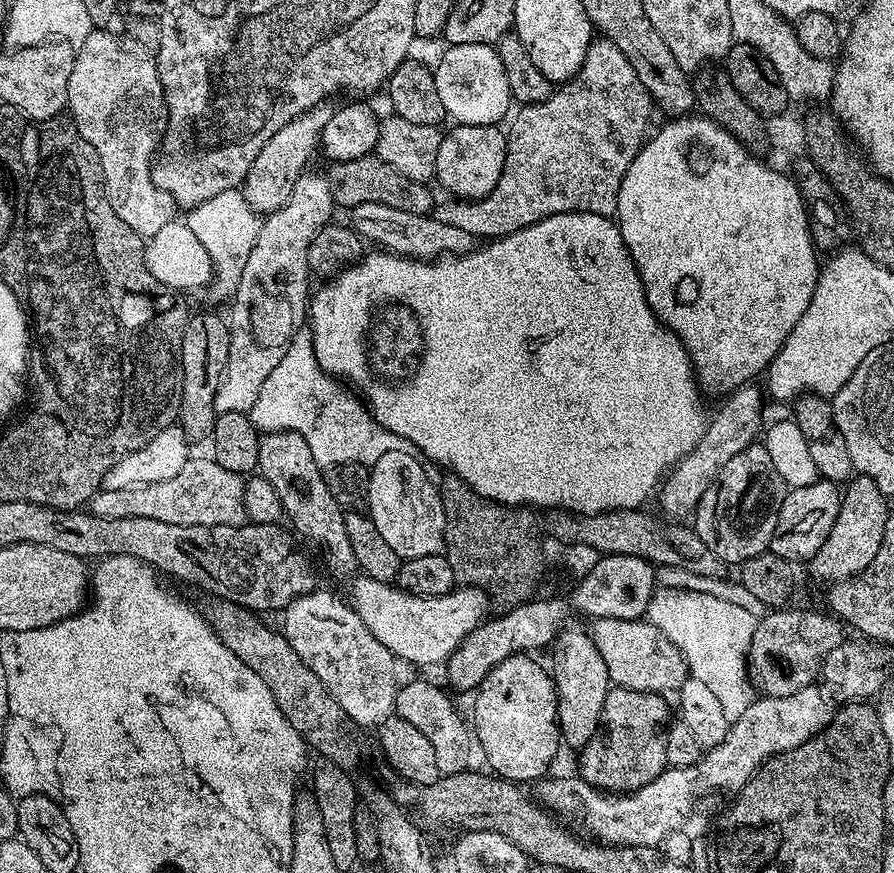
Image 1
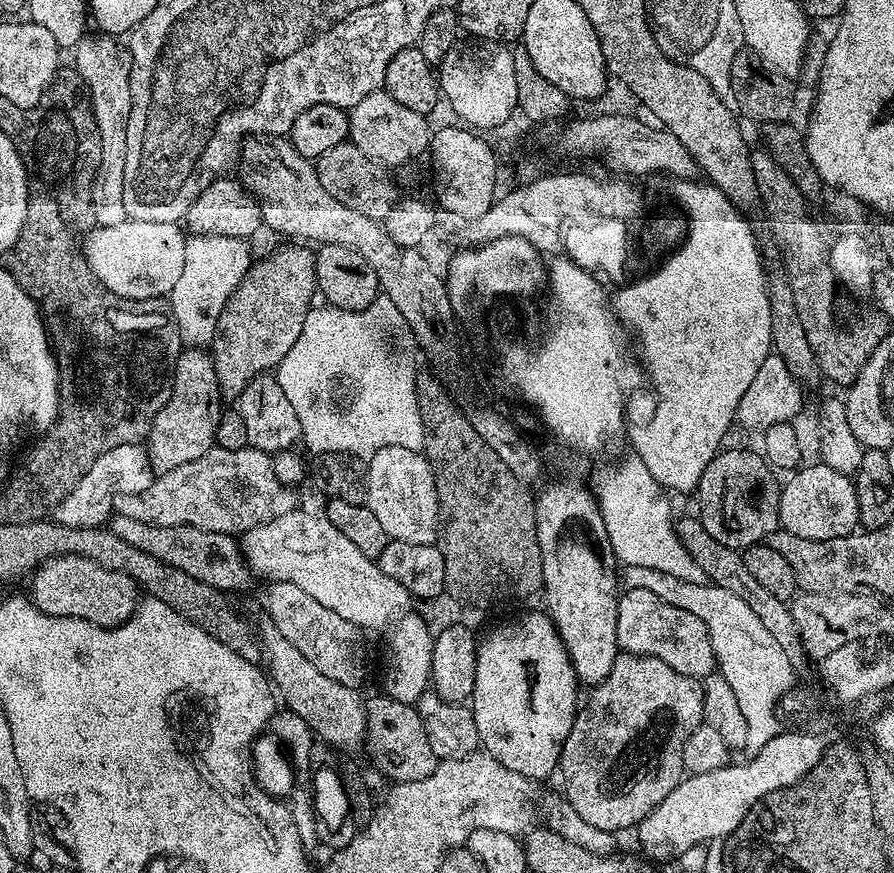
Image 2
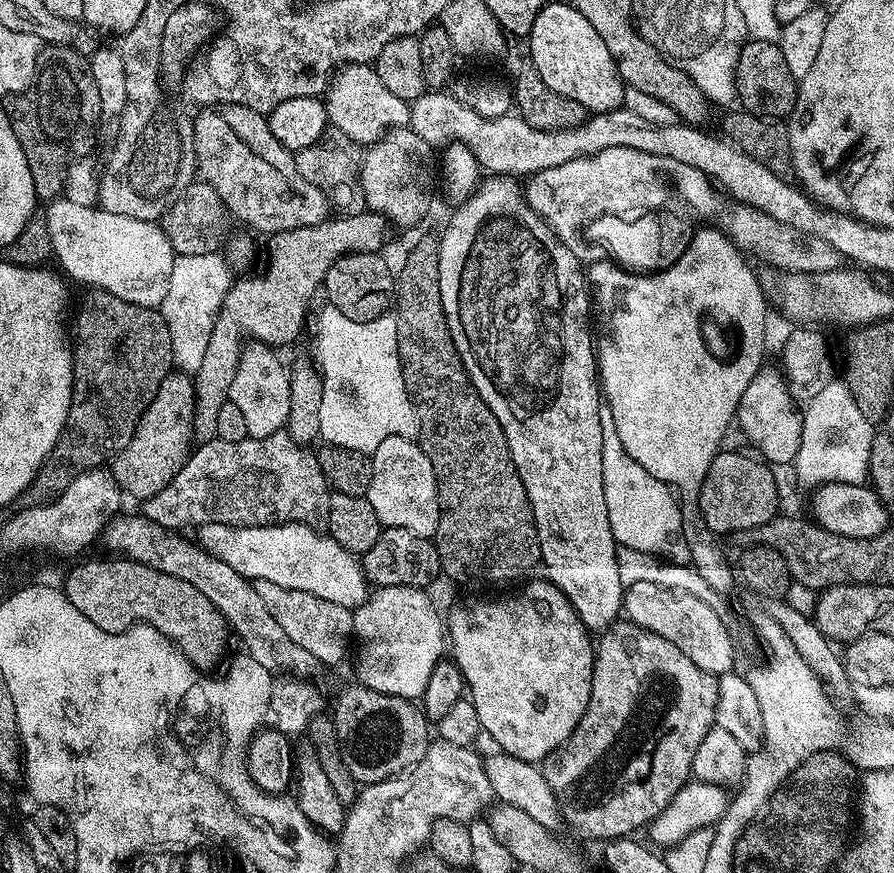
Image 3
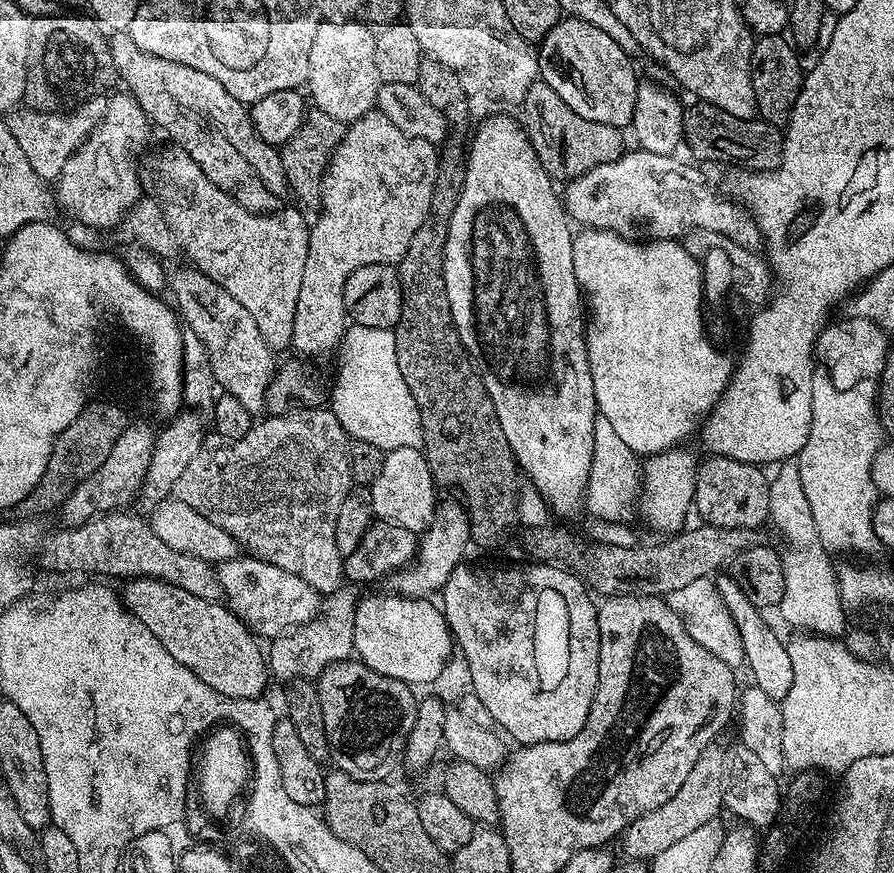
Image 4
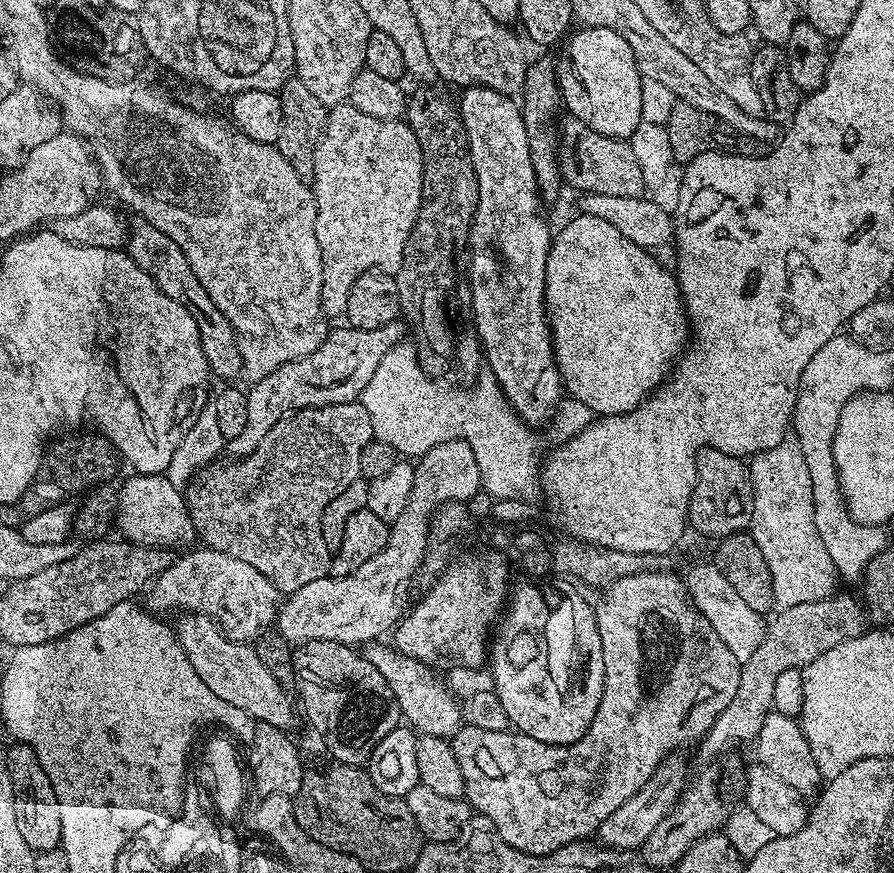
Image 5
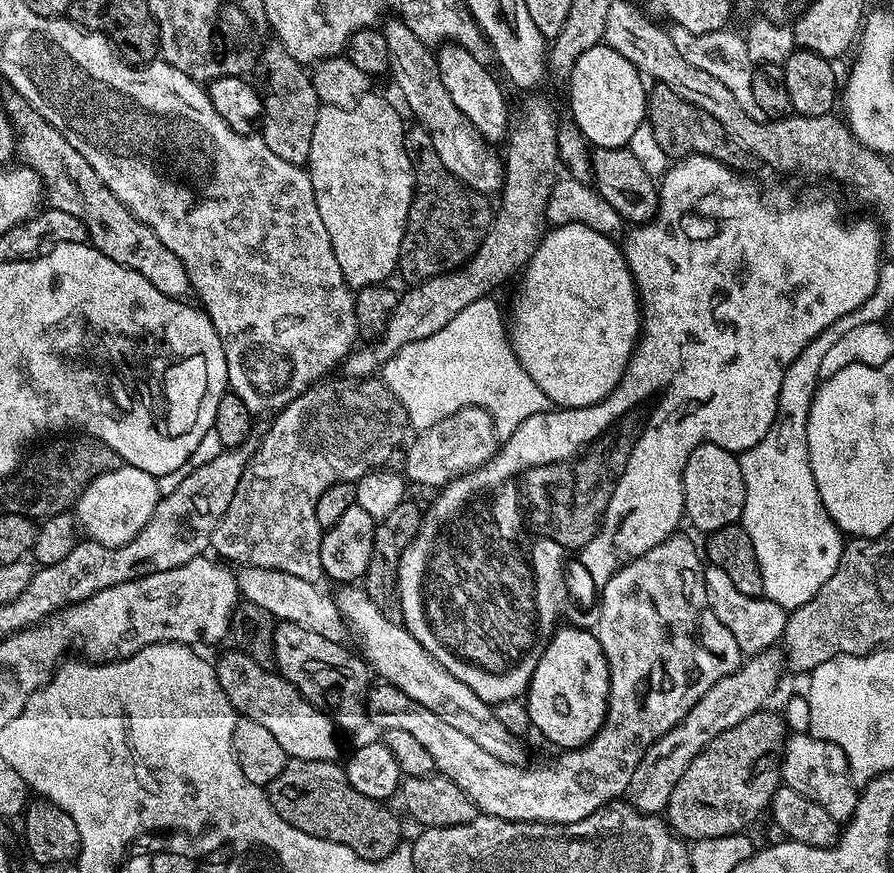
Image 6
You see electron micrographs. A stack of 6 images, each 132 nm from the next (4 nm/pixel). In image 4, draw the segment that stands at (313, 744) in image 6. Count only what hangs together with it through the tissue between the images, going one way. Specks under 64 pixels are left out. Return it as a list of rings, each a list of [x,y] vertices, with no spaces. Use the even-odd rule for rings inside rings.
[[[149,576],[132,578],[125,584],[128,585],[122,591],[124,607],[182,662],[182,666],[206,682],[206,686],[239,700],[254,700],[265,695],[270,673],[261,641],[231,608]]]

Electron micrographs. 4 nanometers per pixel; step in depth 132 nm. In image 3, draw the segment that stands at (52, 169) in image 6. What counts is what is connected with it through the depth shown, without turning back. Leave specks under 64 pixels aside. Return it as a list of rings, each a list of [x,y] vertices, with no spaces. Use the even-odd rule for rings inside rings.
[[[249,342],[243,345],[240,360],[237,363],[237,373],[228,389],[227,399],[238,411],[242,413],[242,419],[246,422],[246,430],[253,440],[272,436],[275,432],[281,431],[288,423],[290,414],[290,372],[282,361],[276,357],[277,349],[265,343]]]

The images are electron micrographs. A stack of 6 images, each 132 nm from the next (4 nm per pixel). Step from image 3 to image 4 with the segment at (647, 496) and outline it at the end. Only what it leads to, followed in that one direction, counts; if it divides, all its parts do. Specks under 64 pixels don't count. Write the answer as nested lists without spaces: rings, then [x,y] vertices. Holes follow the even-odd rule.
[[[597,415],[596,418],[596,445],[594,446],[594,458],[592,459],[592,471],[594,475],[588,479],[588,491],[586,493],[586,508],[587,511],[592,511],[591,514],[597,520],[609,520],[610,522],[618,522],[619,520],[623,520],[625,522],[631,521],[632,511],[637,511],[638,501],[642,495],[642,464],[638,459],[636,453],[630,450],[630,446],[626,446],[626,442],[622,442],[622,437],[614,431],[614,425],[607,420],[602,415]]]

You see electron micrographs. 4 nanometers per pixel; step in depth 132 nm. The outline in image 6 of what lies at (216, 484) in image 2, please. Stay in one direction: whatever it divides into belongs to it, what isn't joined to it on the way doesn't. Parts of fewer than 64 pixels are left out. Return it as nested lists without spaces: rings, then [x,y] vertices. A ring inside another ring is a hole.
[[[328,378],[319,384],[312,385],[301,396],[294,398],[294,402],[290,402],[284,408],[280,409],[279,412],[275,413],[273,420],[276,421],[269,426],[268,433],[262,438],[259,437],[256,452],[238,482],[238,490],[234,490],[234,498],[230,498],[230,506],[226,506],[226,514],[222,514],[222,522],[218,522],[218,526],[212,535],[211,551],[217,557],[223,558],[228,562],[237,560],[237,565],[247,566],[249,568],[282,570],[286,574],[294,574],[294,578],[306,578],[313,582],[319,581],[324,576],[322,554],[320,553],[322,529],[318,526],[318,514],[316,513],[318,498],[322,498],[322,494],[330,486],[334,486],[343,480],[355,482],[368,472],[373,471],[377,466],[383,465],[387,461],[389,454],[396,448],[401,447],[402,441],[400,439],[404,436],[404,428],[406,429],[404,407],[398,402],[396,395],[385,386],[383,379],[369,378],[358,381],[351,378],[332,379],[336,378]]]

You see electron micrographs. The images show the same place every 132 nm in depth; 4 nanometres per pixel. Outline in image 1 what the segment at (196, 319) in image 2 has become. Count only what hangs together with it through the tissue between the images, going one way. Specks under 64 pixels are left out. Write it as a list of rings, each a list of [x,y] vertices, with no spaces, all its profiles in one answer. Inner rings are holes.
[[[240,190],[214,194],[214,198],[206,198],[197,208],[187,209],[186,223],[198,242],[206,246],[212,259],[213,277],[210,289],[216,296],[230,298],[236,292],[238,278],[242,278],[242,266],[246,266],[246,258],[250,258],[250,250],[254,250],[254,242],[258,238],[261,217],[248,204],[245,193]]]

